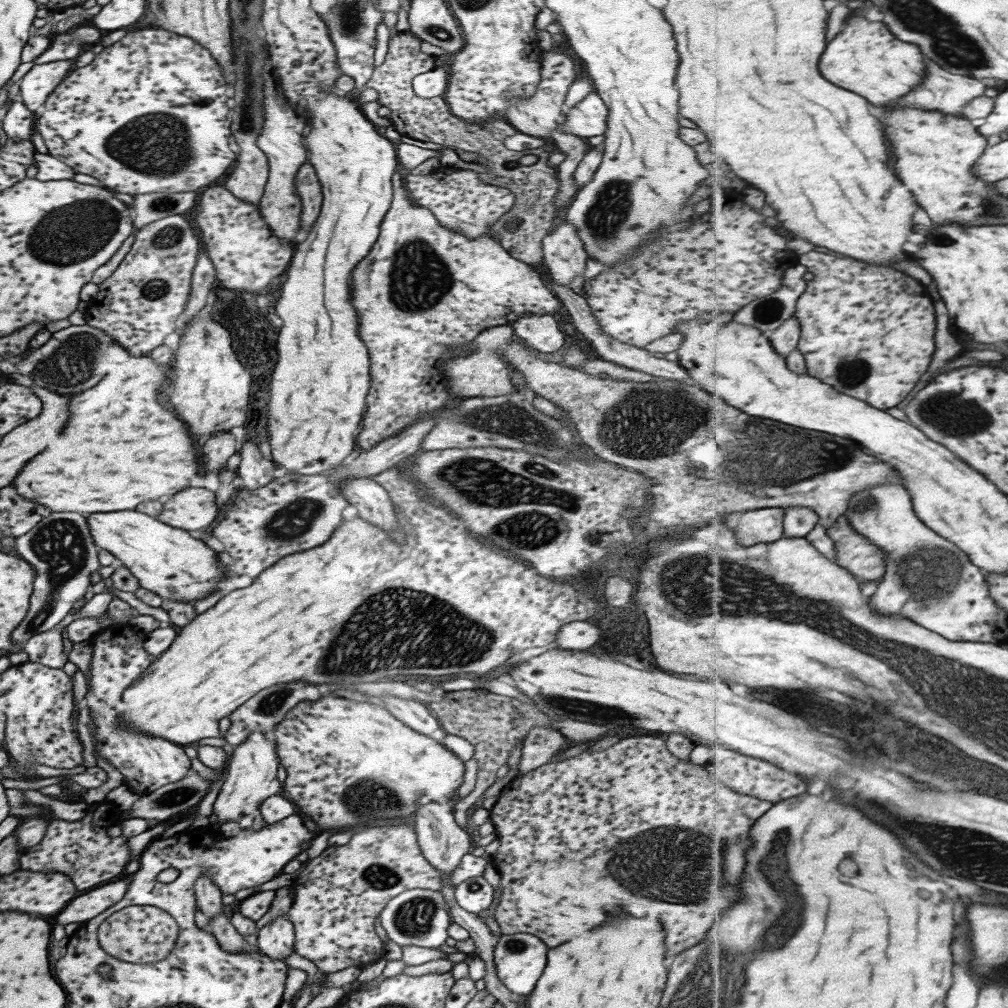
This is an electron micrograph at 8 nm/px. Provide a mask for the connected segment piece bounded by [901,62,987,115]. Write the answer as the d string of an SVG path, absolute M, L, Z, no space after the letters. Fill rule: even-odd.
M931 62L927 64L927 80L923 80L923 84L915 88L915 92L911 92L907 100L901 102L917 108L931 108L951 115L961 115L963 107L969 105L971 100L983 96L985 90L987 86L981 79L955 76L939 64Z

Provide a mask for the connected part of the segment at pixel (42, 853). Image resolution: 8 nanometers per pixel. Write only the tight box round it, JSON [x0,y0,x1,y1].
[19,800,132,891]

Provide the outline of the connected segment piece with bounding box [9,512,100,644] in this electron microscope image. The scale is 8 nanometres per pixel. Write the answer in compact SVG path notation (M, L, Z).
M49 513L25 534L14 538L14 546L17 556L30 564L35 572L29 608L9 636L11 642L23 644L27 639L53 628L63 620L73 603L81 601L87 586L91 585L91 574L97 572L100 565L85 515L81 513Z

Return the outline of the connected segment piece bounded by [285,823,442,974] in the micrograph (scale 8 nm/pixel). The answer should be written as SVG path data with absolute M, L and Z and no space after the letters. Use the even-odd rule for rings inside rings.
M412 824L369 827L353 834L347 844L325 848L307 862L304 870L293 880L292 904L285 913L293 925L293 951L311 961L320 972L337 972L355 966L362 968L384 956L384 946L373 929L373 922L388 900L405 890L422 888L437 891L441 888L442 872L425 860L416 844Z

